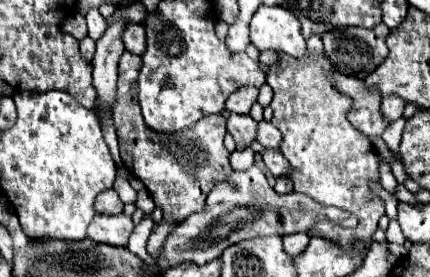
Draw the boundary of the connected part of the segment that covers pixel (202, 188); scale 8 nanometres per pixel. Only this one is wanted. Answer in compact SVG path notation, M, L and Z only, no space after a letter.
M124 53L118 63L118 99L114 105L114 127L120 145L120 157L124 167L140 179L150 191L152 201L164 211L164 223L156 223L150 239L148 239L148 255L158 259L164 247L166 237L174 231L174 227L184 221L190 213L198 213L204 209L206 197L216 183L228 181L230 173L230 153L224 147L226 121L222 115L208 115L200 119L196 125L176 131L176 133L160 133L150 129L144 123L138 105L138 71L142 67L142 59L132 53Z

